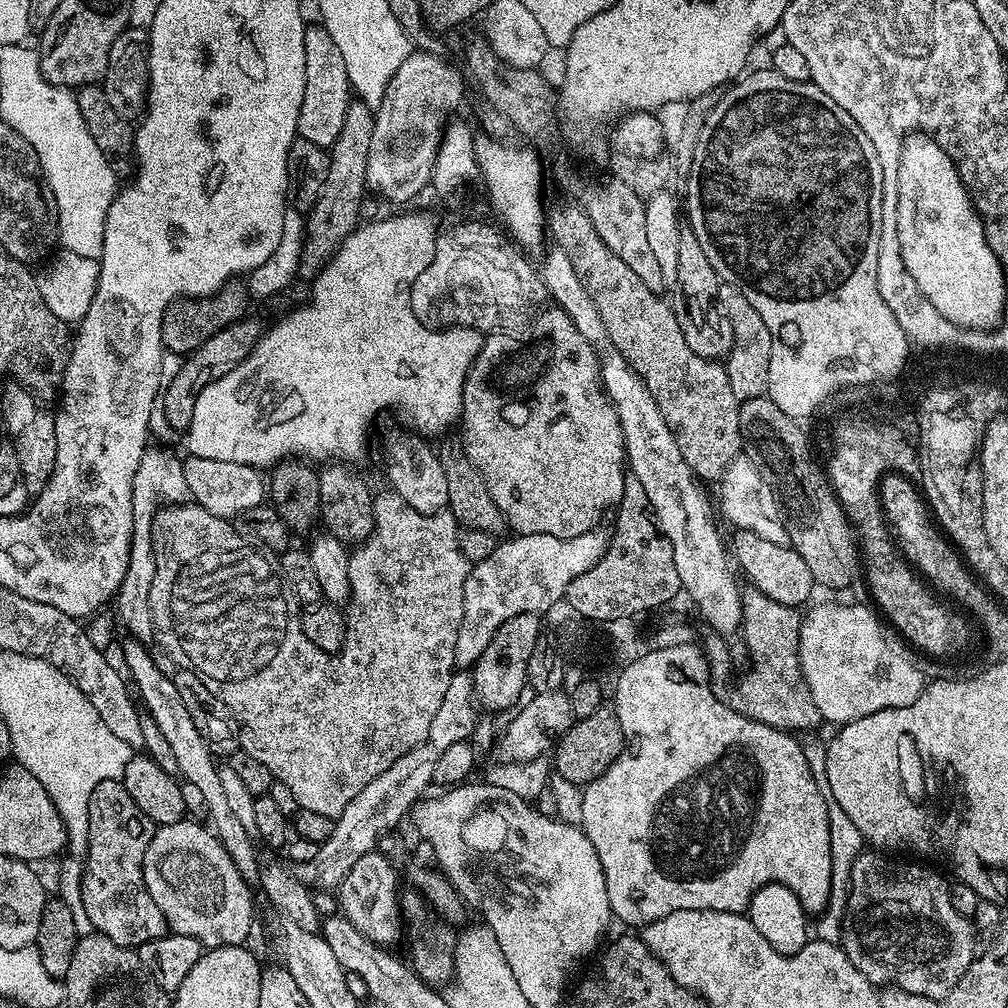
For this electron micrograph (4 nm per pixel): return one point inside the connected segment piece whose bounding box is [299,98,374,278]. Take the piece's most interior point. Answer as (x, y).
(336, 213)

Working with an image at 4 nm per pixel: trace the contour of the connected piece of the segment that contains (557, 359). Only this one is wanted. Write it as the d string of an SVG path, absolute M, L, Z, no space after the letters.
M558 306L545 307L537 311L534 319L523 329L524 337L517 344L511 344L504 334L496 334L483 341L479 354L474 358L470 370L464 379L464 393L462 394L462 439L464 449L470 462L482 474L486 486L490 490L490 498L502 510L507 527L513 528L513 533L525 536L526 534L554 534L554 538L578 538L578 534L586 534L597 527L596 524L603 518L604 512L611 513L619 505L624 489L626 475L626 457L624 454L624 435L616 407L609 400L604 385L600 383L600 369L598 367L598 353L582 334L570 322L570 318Z

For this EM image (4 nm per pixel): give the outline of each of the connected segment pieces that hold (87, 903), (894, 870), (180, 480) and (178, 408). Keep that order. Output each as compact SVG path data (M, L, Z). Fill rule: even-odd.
M120 780L98 782L90 794L88 809L88 857L84 860L84 877L78 886L85 918L100 935L133 950L154 938L169 935L166 918L144 885L144 855L157 825L138 810L138 802L126 794Z
M865 850L860 853L859 858L854 862L852 873L848 876L848 901L844 907L844 922L840 925L839 945L850 958L850 962L854 962L854 966L858 966L858 970L862 970L862 974L866 974L866 978L872 985L910 990L910 994L922 994L926 998L943 1001L948 992L954 990L954 986L960 981L962 974L966 974L966 970L976 959L978 955L978 947L976 948L978 932L969 917L958 914L958 910L954 910L954 905L950 902L949 881L944 881L932 868L923 868L920 864L907 864L904 860L907 859L893 858L880 850Z
M145 448L134 474L132 487L132 545L130 562L126 566L126 578L122 578L120 591L116 593L115 607L120 607L120 620L128 627L129 637L140 642L153 639L152 611L150 610L150 586L156 573L156 548L152 545L152 518L160 511L165 502L183 504L189 499L184 473L184 460L176 457L168 448ZM164 500L164 501L163 501Z
M253 318L239 320L237 324L231 324L222 329L221 332L215 332L198 350L194 350L187 357L188 360L172 376L172 381L165 383L162 388L162 408L164 404L164 416L168 419L168 424L172 428L187 430L190 422L194 418L194 402L198 402L198 394L210 386L210 382L218 382L234 366L238 366L254 350L262 335L262 327Z

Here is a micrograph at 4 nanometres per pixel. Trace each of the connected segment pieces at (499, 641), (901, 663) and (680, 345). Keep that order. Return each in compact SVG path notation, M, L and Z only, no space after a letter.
M534 612L518 614L506 622L494 634L490 646L481 654L471 669L476 703L488 712L504 712L507 708L515 709L521 703L520 695L526 692L528 682L528 663L534 650L534 642L538 642L542 625L541 617Z
M820 604L817 608L811 608L807 609L808 613L803 613L800 622L798 651L800 669L810 690L810 698L814 698L814 706L820 711L821 721L829 720L832 726L843 726L858 718L866 718L866 714L878 714L878 710L910 706L924 693L926 677L902 649L895 648L884 637L885 625L871 607L863 608L860 604Z
M583 207L552 208L546 212L546 228L552 231L555 247L562 249L574 266L586 294L594 298L598 315L610 342L626 358L626 362L642 378L646 390L658 402L686 466L701 481L719 481L726 466L742 452L740 439L740 406L734 390L730 390L728 369L723 363L707 360L690 350L674 318L674 310L622 258L615 256L598 238L598 230L590 222Z

